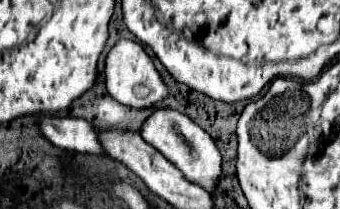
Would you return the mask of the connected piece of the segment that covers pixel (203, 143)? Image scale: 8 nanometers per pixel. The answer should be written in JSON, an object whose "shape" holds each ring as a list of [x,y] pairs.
{"shape":[[[158,109],[144,123],[140,135],[154,149],[158,149],[170,163],[174,163],[184,173],[186,179],[198,183],[208,193],[216,191],[220,175],[222,175],[222,157],[220,157],[220,151],[218,151],[216,143],[212,141],[212,137],[200,125],[196,125],[194,121],[190,123],[190,119],[178,111]]]}

